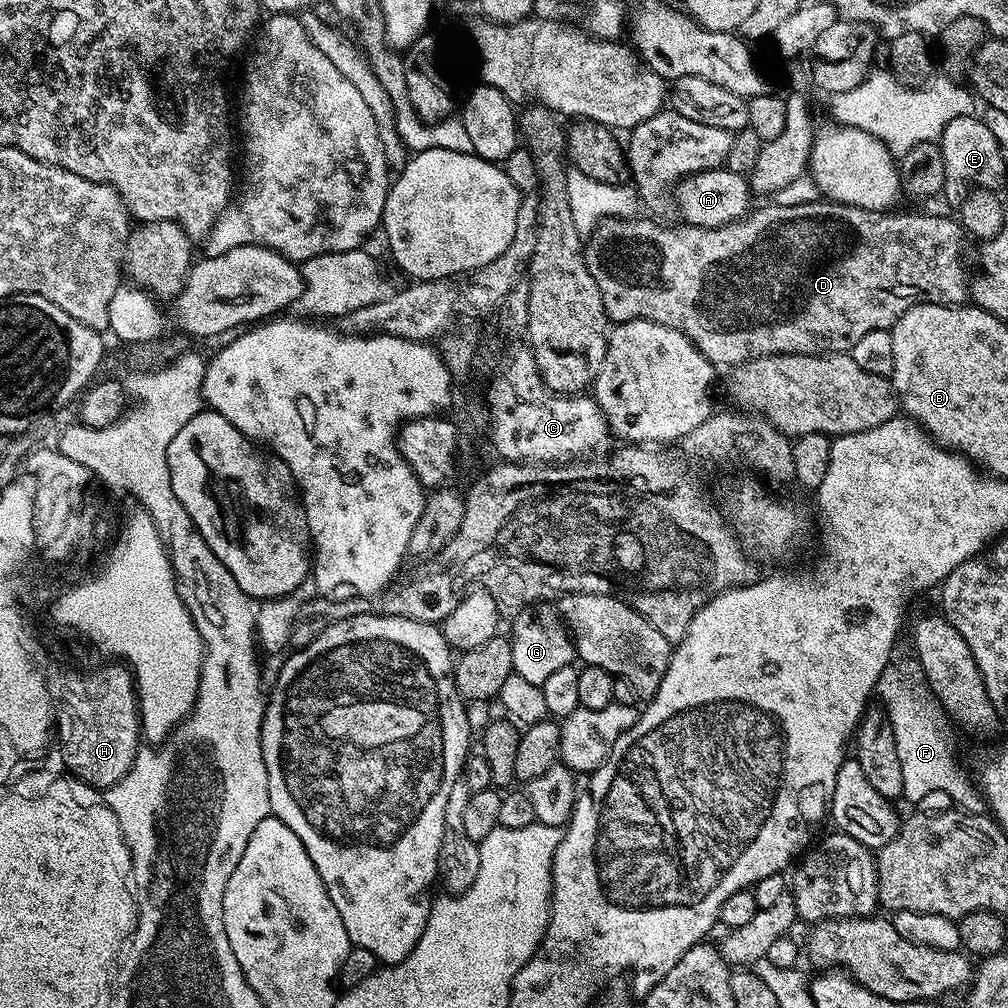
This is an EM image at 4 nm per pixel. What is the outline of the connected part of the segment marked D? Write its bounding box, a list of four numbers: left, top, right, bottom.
[584,202,970,366]

